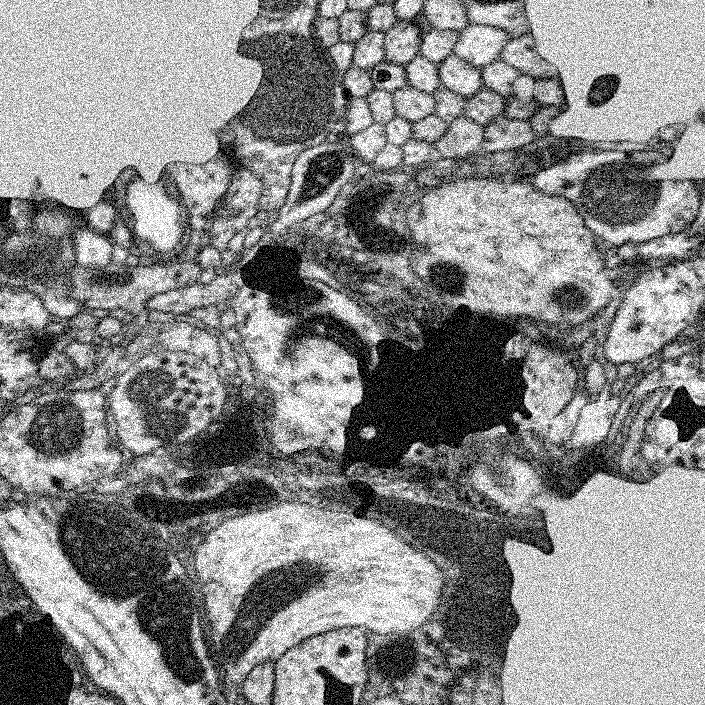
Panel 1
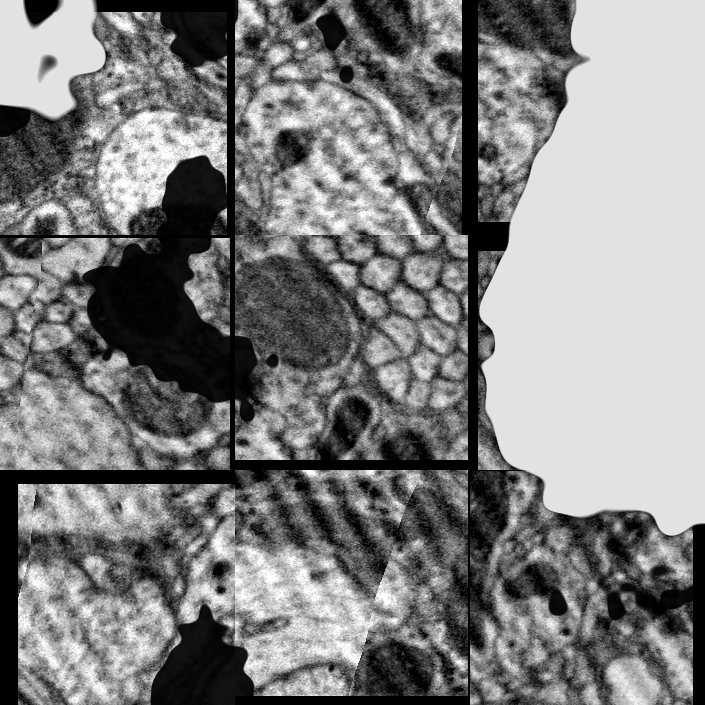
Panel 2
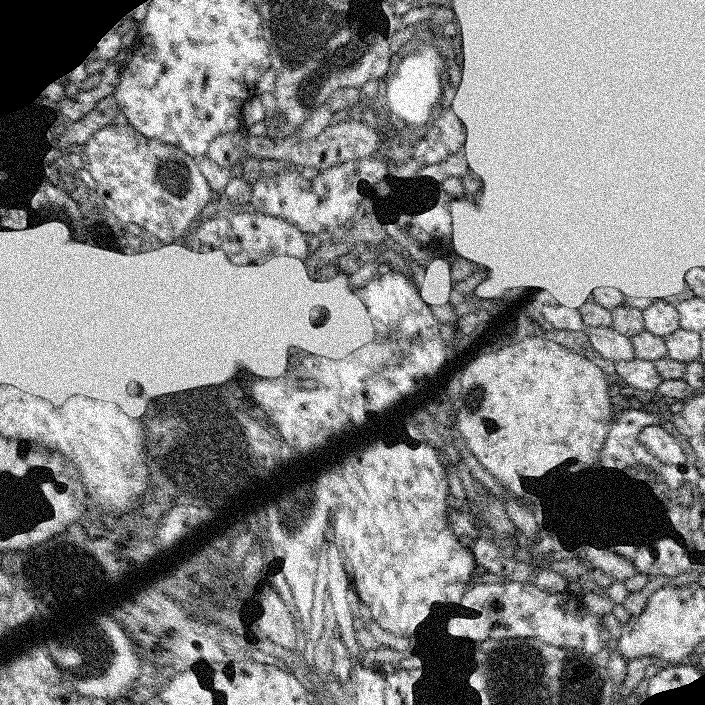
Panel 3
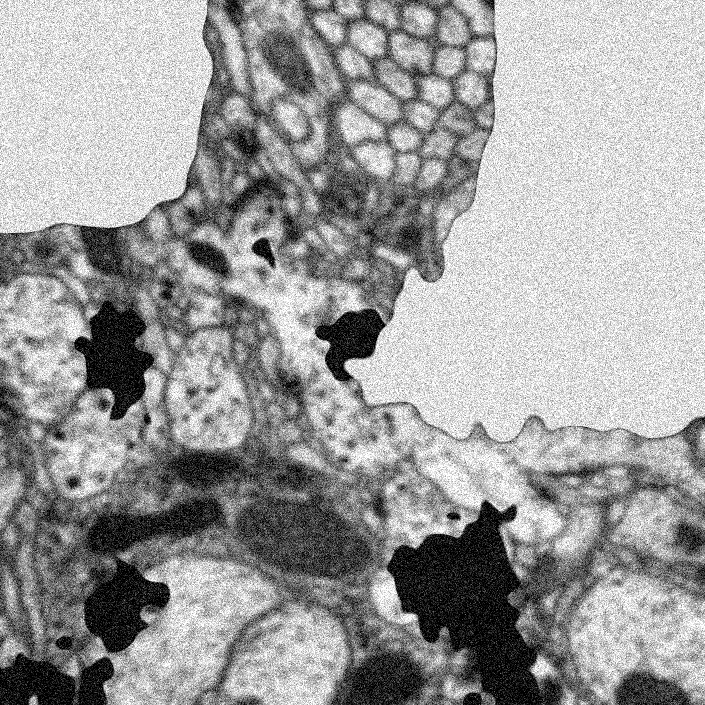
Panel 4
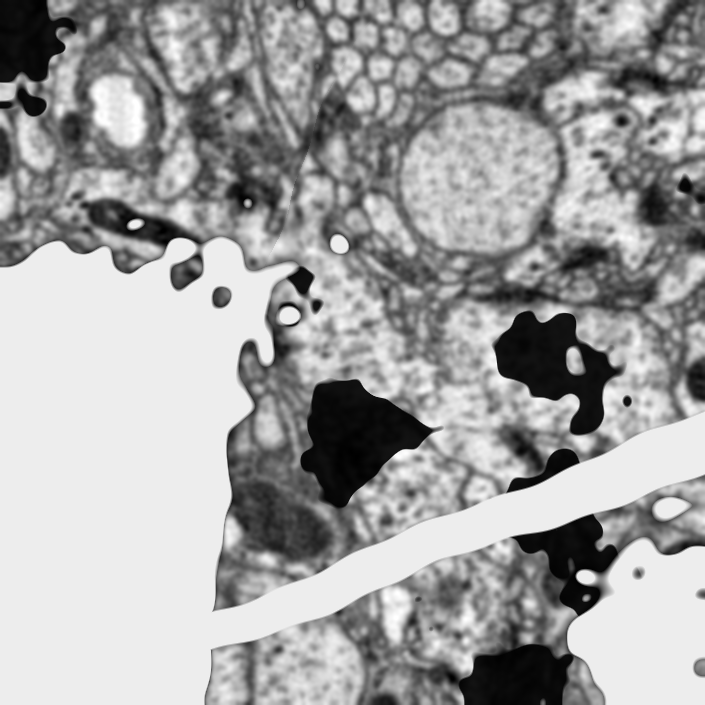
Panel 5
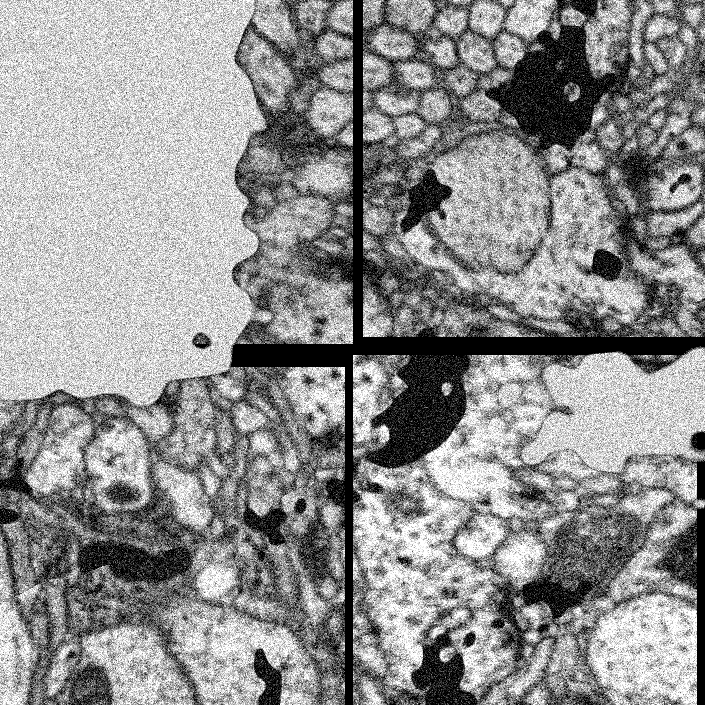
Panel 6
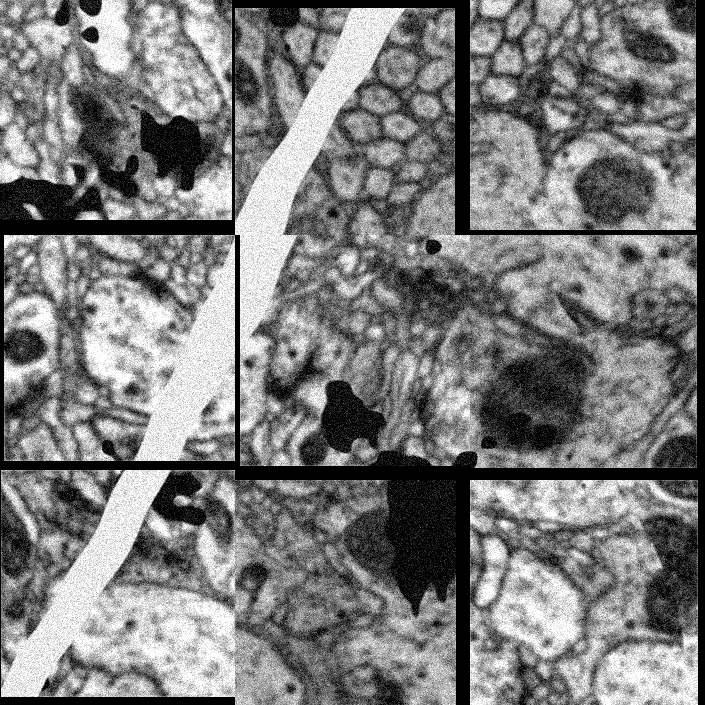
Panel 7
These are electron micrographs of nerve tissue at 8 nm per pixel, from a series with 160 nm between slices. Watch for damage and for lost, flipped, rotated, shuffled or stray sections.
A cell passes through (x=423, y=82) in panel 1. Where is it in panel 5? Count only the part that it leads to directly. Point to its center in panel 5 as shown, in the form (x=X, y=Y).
(x=412, y=15)

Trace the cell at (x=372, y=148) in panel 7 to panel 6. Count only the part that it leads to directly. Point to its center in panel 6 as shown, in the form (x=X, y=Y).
(x=395, y=100)

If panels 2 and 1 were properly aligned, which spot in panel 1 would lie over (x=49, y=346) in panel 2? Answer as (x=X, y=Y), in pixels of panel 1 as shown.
(x=501, y=141)

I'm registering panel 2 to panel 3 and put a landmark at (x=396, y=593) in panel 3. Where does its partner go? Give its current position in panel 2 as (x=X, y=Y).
(x=141, y=674)

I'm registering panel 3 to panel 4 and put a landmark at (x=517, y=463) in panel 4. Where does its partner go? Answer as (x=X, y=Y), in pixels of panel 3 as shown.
(x=333, y=504)

